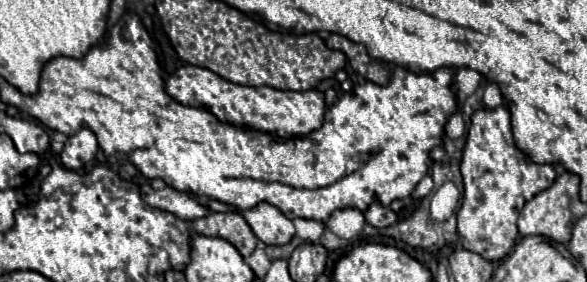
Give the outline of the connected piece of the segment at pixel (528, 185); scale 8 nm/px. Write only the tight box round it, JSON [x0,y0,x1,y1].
[456,105,554,261]

